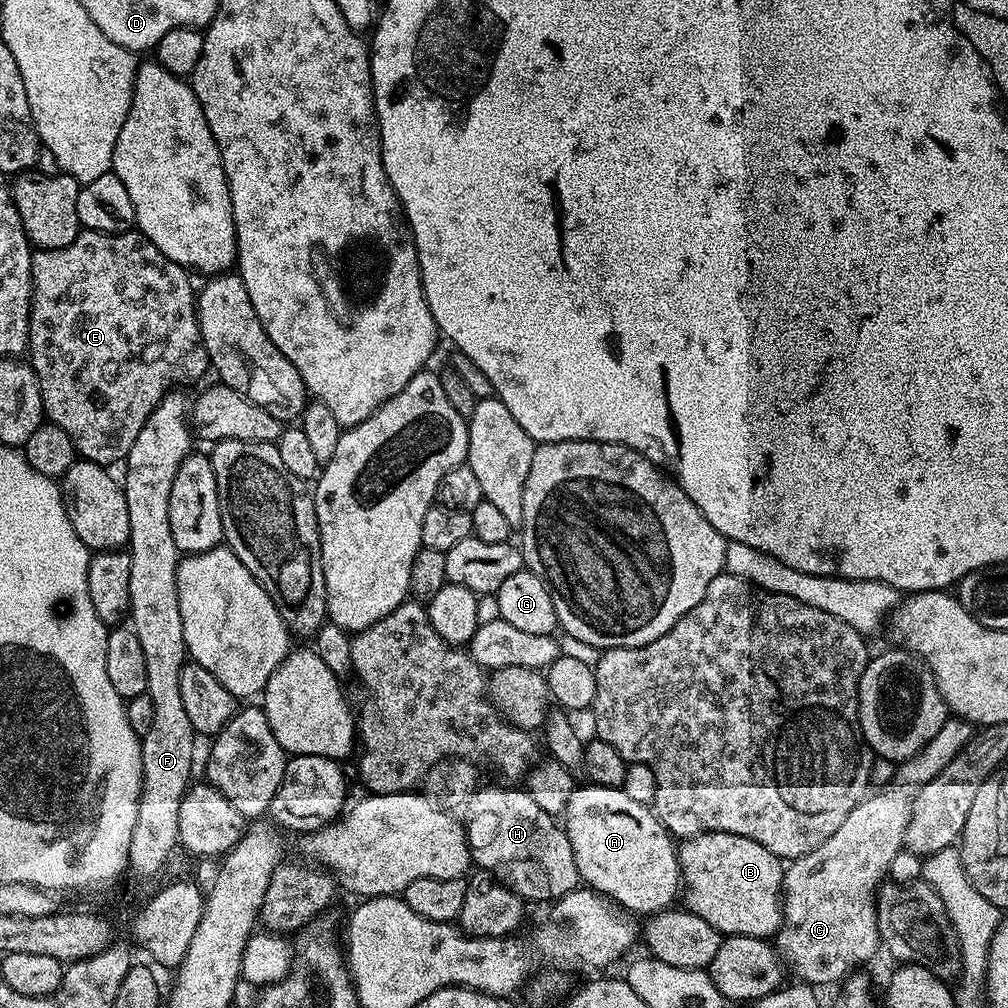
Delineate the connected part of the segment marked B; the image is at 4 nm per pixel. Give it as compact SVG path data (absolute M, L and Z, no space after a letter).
M707 832L679 845L680 878L683 884L682 904L689 912L710 922L724 936L749 936L750 938L775 937L782 919L782 889L785 865L766 846L758 846L750 838L725 832Z

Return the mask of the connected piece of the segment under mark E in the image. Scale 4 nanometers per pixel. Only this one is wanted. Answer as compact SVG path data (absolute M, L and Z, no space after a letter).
M81 230L74 238L74 242L70 242L70 246L62 246L61 248L41 248L33 251L32 254L32 313L30 314L30 326L28 327L28 347L27 355L30 357L32 369L36 371L36 377L40 383L40 393L42 394L42 406L44 407L45 417L51 423L57 424L62 430L70 436L70 442L74 442L77 453L83 459L94 462L95 464L103 464L105 466L119 465L121 462L127 461L130 454L130 446L134 446L134 438L138 438L138 434L142 434L142 426L146 426L146 418L150 418L150 414L160 404L160 399L164 397L173 386L184 384L187 380L200 380L204 376L204 371L209 371L208 355L206 354L206 346L202 342L202 334L198 326L198 318L196 317L196 297L197 293L192 292L192 280L189 269L183 268L181 264L170 262L166 258L166 254L162 254L162 250L158 250L158 246L154 246L154 242L150 242L146 237L141 236L139 231L119 232L118 234L110 234L109 232L89 232Z

